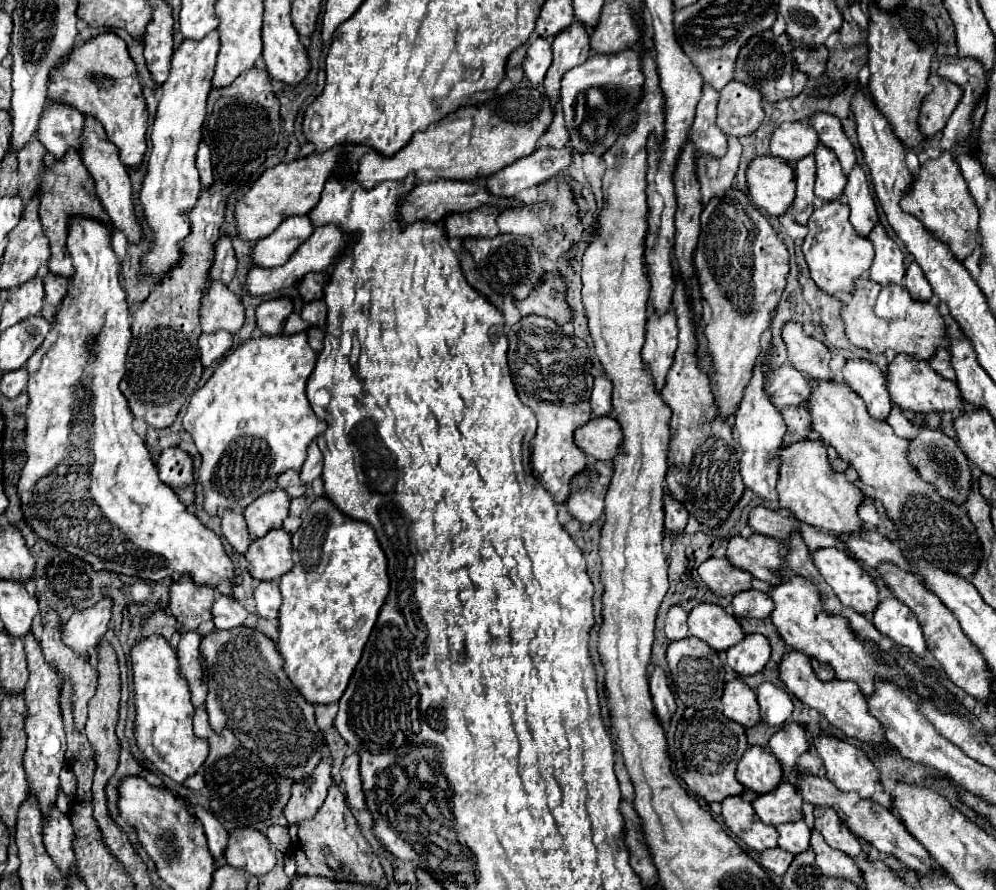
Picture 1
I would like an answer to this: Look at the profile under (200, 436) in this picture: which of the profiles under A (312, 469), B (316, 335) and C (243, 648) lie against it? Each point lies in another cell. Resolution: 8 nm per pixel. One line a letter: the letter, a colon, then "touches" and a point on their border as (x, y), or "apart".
A: touches (306, 454)
B: touches (309, 343)
C: apart

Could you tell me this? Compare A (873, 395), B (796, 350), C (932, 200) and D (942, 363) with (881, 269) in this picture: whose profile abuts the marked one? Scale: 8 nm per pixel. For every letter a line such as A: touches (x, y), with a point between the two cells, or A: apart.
A: apart
B: apart
C: apart
D: apart

